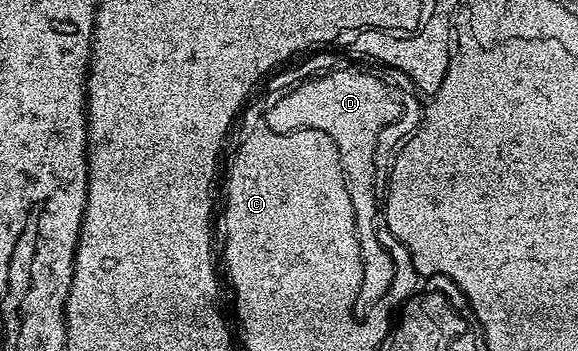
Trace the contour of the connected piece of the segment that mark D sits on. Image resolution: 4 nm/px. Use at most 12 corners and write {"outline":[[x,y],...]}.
{"outline":[[365,70],[294,85],[259,121],[317,126],[337,142],[363,240],[363,312],[391,279],[373,239],[375,144],[401,114]]}

